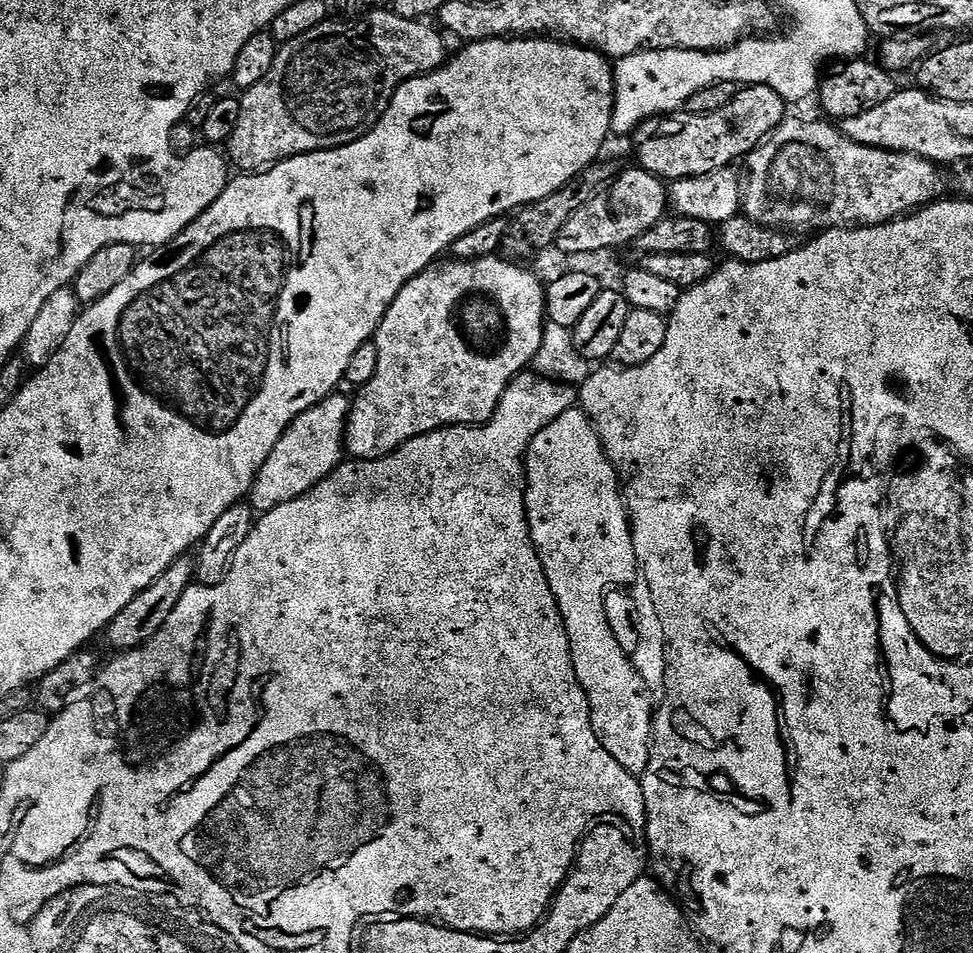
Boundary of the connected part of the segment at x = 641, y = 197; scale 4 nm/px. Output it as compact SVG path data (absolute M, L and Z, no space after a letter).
M638 166L621 171L610 187L599 191L564 224L556 243L561 255L605 253L612 248L635 243L646 230L665 219L670 204L667 185L659 177Z

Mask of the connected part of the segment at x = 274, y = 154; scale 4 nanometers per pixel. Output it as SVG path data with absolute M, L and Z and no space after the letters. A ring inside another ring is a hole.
M394 10L370 11L363 18L353 20L356 20L353 24L325 22L322 26L314 26L314 30L302 34L302 38L294 38L290 42L277 47L274 66L270 66L270 74L266 74L266 78L262 78L262 82L258 82L258 86L250 86L239 97L238 126L234 126L234 134L228 139L226 145L226 156L233 169L240 168L236 170L244 174L255 174L273 168L275 164L281 164L283 160L289 160L295 156L304 156L307 152L329 152L331 148L341 148L347 144L358 142L363 136L370 134L372 127L386 114L394 94L407 80L412 80L415 76L424 76L428 72L435 72L437 68L441 68L446 62L444 40L428 25L431 23L408 20Z

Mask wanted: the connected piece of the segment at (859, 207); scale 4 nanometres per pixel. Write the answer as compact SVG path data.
M786 118L763 144L759 144L755 150L746 157L748 164L748 176L742 180L742 212L748 219L756 224L761 224L764 228L774 228L777 230L788 229L796 234L805 234L811 228L815 230L827 230L829 228L847 228L849 226L871 226L874 224L888 224L891 220L899 220L901 216L909 215L939 199L940 192L940 172L941 169L930 160L924 160L920 156L914 156L909 152L891 152L885 148L871 148L862 146L844 135L843 131L835 123L825 122L823 119L816 122L800 122L793 118Z

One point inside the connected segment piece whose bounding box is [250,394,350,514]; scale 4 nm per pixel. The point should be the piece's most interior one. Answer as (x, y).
(312, 447)

